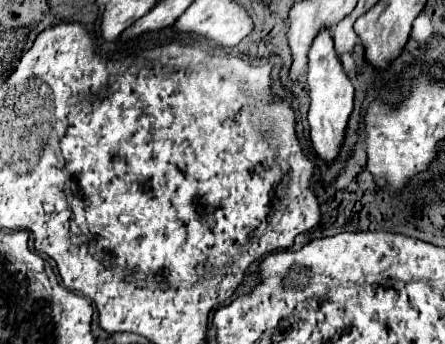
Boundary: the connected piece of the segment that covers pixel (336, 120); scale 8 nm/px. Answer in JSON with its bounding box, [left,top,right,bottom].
[307,29,353,165]

